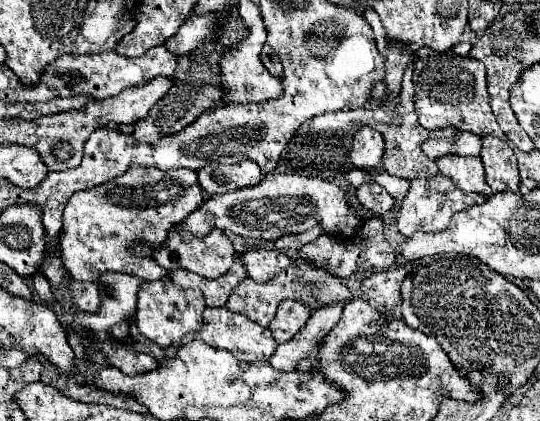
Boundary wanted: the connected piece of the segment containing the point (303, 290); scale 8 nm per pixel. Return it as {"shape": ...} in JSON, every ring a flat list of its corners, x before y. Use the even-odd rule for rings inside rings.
{"shape":[[296,260,292,262,284,272,280,272,276,278,272,278,270,282,258,284,250,278,246,278,242,284,238,284,232,292,232,296,228,298,226,308,230,308,232,312,244,314,250,320,254,320,260,326,268,326,270,320,276,314,276,308,282,300,292,298,298,300,302,304,306,304,310,310,316,308,324,308,324,304,332,304,332,302,348,302,352,298,352,292,348,290,348,286,344,284,344,280,324,272,322,268,316,268,314,264,308,264,308,260]]}

